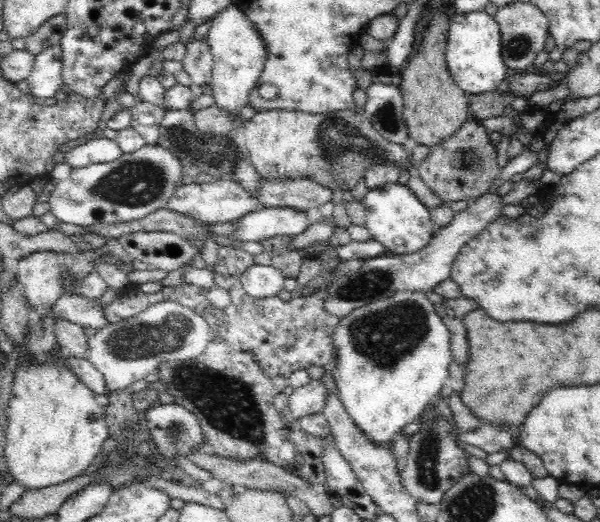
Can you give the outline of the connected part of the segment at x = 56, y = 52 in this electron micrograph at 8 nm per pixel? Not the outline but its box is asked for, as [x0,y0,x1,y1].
[23,45,64,98]

